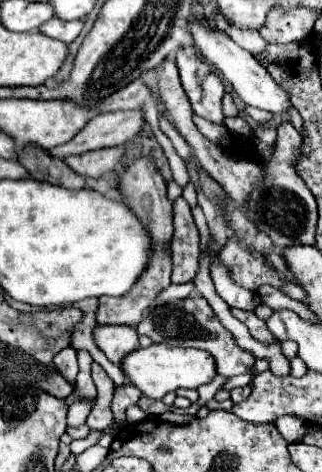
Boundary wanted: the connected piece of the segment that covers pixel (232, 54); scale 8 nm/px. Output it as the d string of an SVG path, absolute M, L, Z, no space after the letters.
M195 21L191 23L191 33L195 37L195 47L203 53L203 57L207 61L211 61L223 73L223 77L233 85L233 89L237 91L237 95L243 99L245 105L265 109L265 111L281 115L285 119L289 117L289 109L293 107L289 93L279 83L275 83L275 79L271 79L269 71L265 67L261 67L249 51L245 51L237 43L233 43L231 37L227 37L223 31L207 31L205 27L195 25Z

